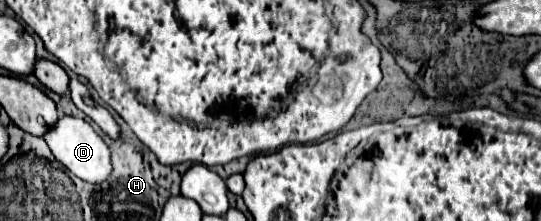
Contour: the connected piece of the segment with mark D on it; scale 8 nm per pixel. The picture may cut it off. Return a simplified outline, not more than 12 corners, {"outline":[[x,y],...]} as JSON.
{"outline":[[58,117],[42,135],[78,179],[112,173],[110,151],[90,123]]}

